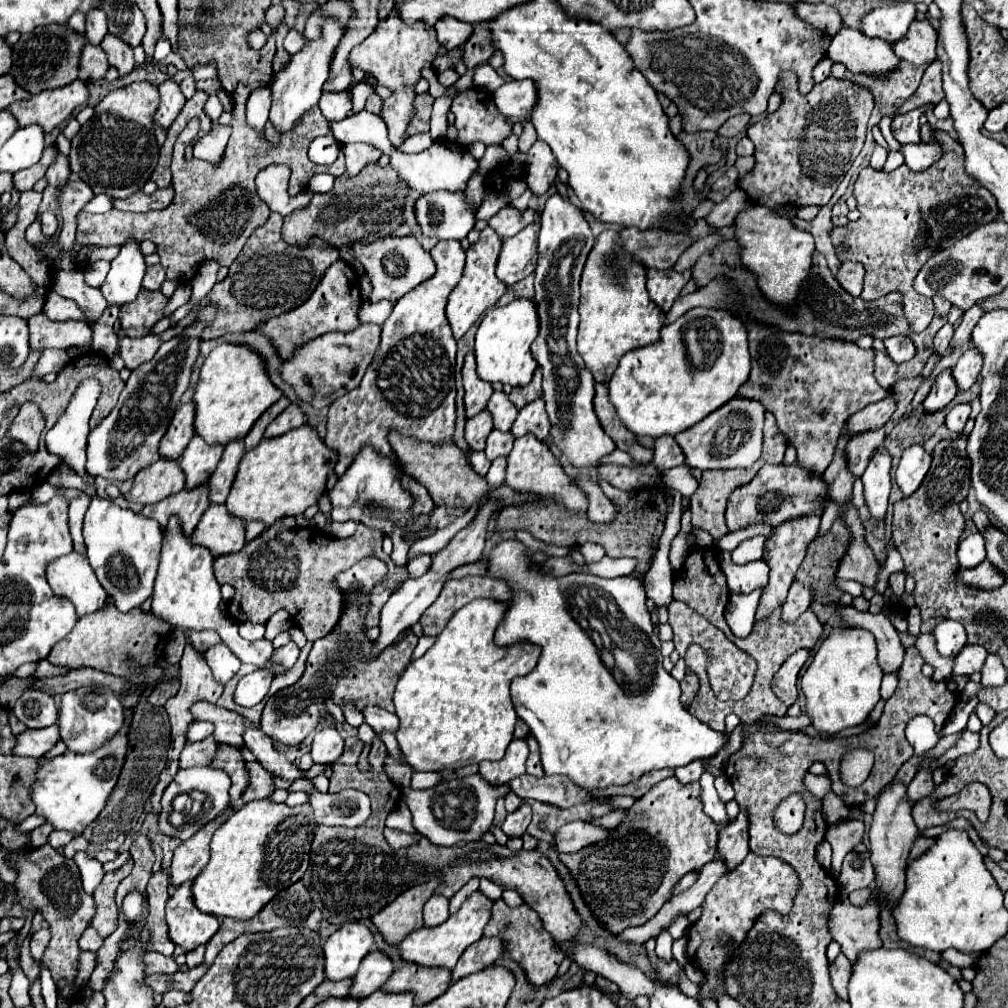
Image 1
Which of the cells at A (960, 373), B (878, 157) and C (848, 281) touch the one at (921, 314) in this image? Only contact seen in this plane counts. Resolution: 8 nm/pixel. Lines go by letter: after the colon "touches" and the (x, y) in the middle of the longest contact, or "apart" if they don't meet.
A: apart
B: touches (874, 168)
C: touches (863, 268)

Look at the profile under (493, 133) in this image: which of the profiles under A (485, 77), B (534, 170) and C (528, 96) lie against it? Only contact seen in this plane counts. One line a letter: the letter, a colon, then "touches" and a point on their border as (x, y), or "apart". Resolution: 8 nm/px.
A: touches (482, 89)
B: apart
C: touches (497, 107)

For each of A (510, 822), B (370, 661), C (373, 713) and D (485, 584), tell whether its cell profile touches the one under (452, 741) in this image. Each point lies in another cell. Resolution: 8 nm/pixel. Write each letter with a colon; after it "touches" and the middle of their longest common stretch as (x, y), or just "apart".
A: apart
B: touches (396, 686)
C: touches (399, 722)
D: touches (469, 603)

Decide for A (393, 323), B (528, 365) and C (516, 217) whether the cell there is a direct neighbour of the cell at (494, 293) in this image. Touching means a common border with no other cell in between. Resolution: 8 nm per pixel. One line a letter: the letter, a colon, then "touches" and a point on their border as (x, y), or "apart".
A: touches (448, 296)
B: touches (487, 309)
C: touches (495, 231)

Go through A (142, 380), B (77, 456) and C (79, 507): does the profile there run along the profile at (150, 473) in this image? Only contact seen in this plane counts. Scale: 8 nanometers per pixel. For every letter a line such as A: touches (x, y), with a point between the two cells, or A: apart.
A: touches (146, 466)
B: apart
C: apart

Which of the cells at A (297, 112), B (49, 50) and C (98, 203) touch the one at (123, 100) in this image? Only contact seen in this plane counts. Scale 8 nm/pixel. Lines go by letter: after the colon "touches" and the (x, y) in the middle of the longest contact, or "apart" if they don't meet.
A: apart
B: apart
C: touches (105, 193)

